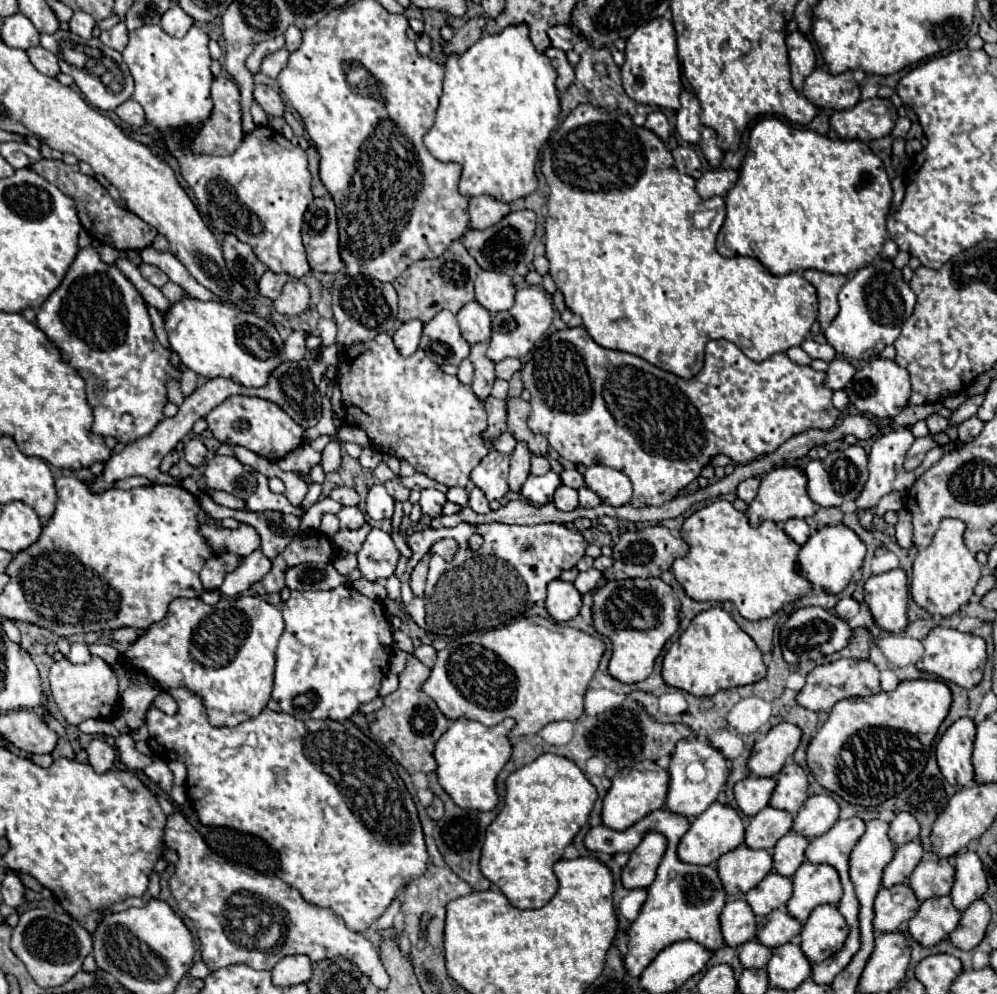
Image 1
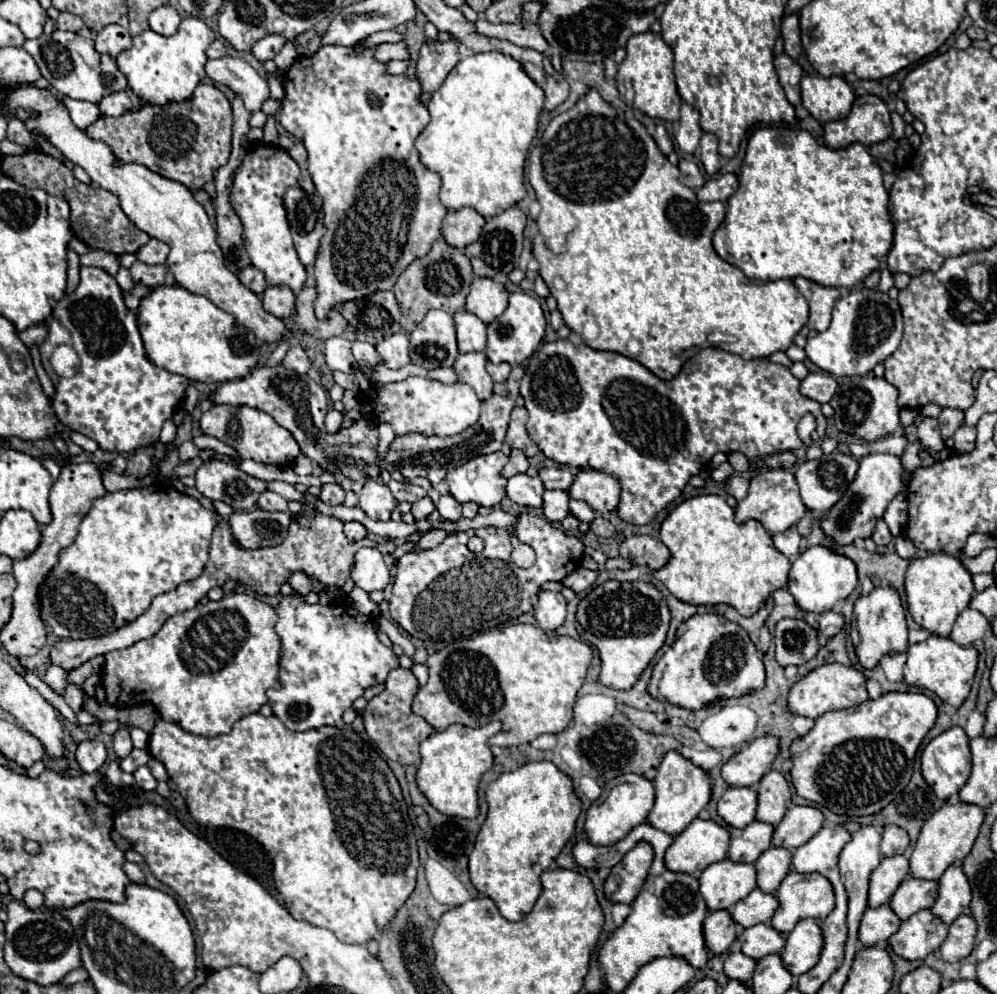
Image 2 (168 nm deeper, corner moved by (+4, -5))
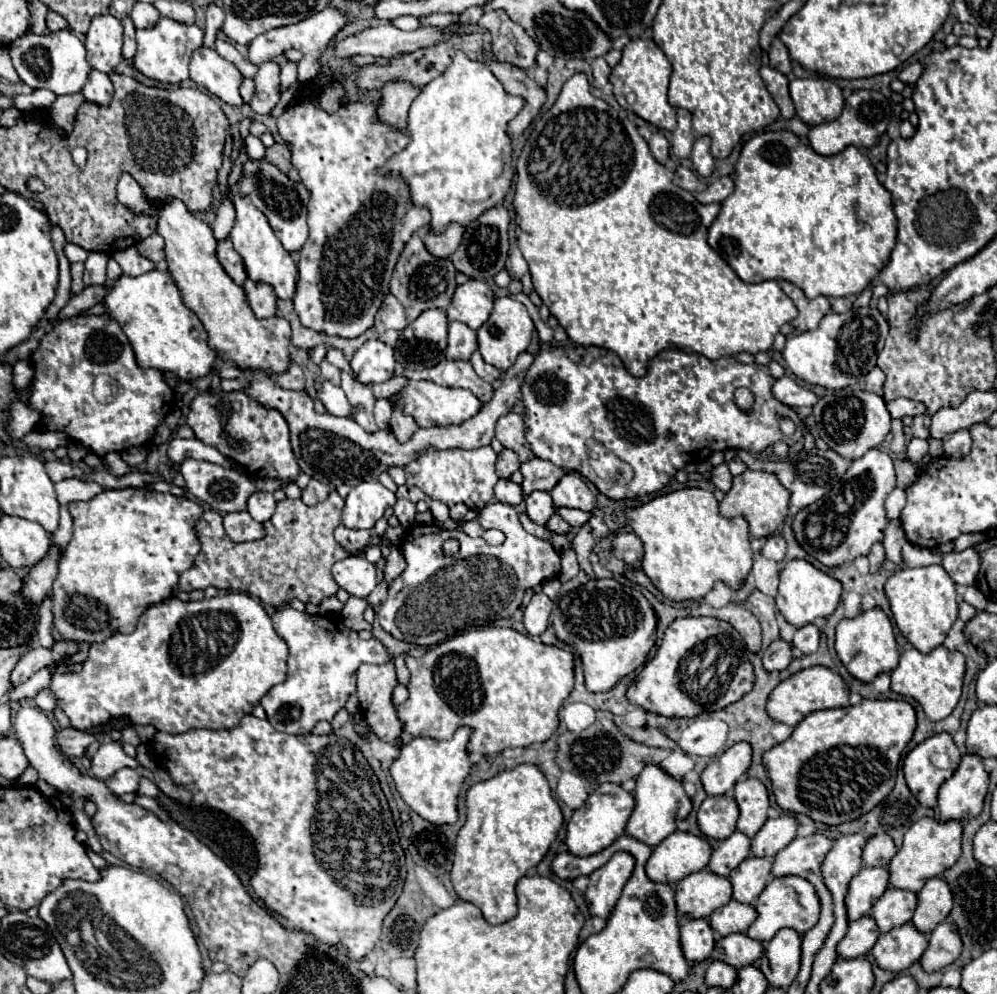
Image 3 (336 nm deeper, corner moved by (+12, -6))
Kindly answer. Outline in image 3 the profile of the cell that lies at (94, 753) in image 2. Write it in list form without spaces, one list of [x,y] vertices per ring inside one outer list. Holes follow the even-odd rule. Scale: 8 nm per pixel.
[[[65,728],[57,732],[57,742],[63,754],[67,754],[69,758],[83,758],[91,742],[95,742],[95,736],[75,728]]]

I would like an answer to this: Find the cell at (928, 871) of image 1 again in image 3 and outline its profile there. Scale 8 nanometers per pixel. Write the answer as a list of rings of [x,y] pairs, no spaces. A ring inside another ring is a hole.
[[[887,888],[887,892],[875,902],[871,916],[875,918],[879,932],[889,932],[911,920],[917,908],[917,894],[899,888]]]

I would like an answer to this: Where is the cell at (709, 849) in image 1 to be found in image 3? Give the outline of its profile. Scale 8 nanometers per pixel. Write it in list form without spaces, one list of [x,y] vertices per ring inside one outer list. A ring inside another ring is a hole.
[[[677,830],[655,846],[647,862],[647,876],[653,882],[677,884],[685,876],[703,870],[709,864],[711,852],[713,848],[703,836]]]

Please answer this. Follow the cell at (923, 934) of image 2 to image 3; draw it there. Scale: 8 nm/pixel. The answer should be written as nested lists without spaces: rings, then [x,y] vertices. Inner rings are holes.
[[[907,922],[887,934],[881,934],[871,952],[883,970],[901,972],[921,958],[927,944],[927,934]]]

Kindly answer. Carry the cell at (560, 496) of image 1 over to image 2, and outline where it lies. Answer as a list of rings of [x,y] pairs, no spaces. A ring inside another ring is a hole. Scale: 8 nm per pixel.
[[[545,491],[543,493],[543,513],[549,521],[563,521],[569,515],[569,495],[567,491]]]

